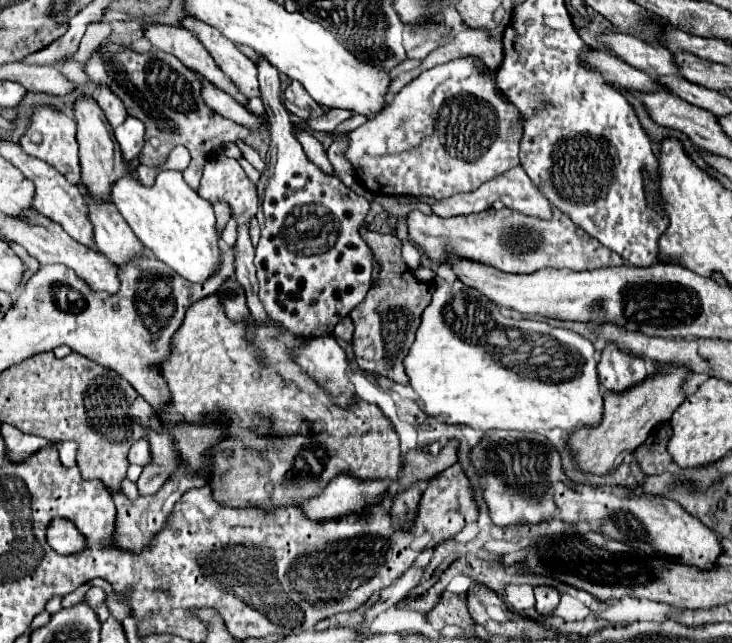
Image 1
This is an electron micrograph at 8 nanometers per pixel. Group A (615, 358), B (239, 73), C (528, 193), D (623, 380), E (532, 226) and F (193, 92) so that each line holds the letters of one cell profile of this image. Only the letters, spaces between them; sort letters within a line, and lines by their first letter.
A D
B
C
E
F

